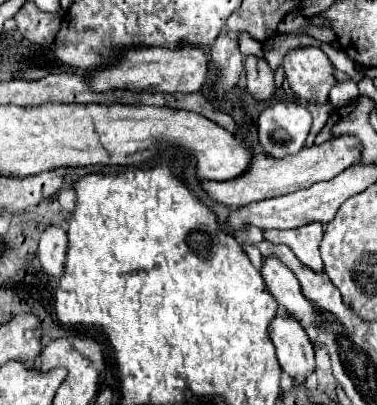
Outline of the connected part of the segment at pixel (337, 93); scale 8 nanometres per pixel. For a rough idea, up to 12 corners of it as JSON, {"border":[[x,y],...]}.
{"border":[[342,81],[330,93],[334,107],[350,105],[358,99],[354,81]]}

